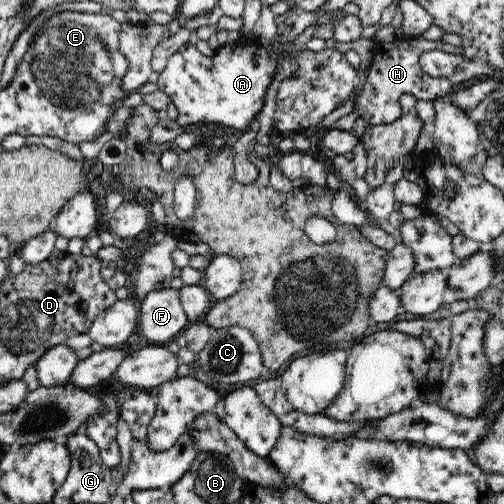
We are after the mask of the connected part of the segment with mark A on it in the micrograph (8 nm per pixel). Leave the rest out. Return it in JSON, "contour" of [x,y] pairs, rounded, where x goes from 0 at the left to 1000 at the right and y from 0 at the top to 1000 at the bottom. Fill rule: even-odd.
{"contour":[[[558,62],[544,71],[540,87],[520,91],[437,91],[421,111],[407,111],[377,83],[343,107],[317,145],[313,177],[327,183],[355,222],[353,246],[363,252],[405,242],[433,242],[468,258],[494,256],[524,210],[530,181],[556,135],[556,121],[575,115],[581,81],[571,99],[562,97]]]}

